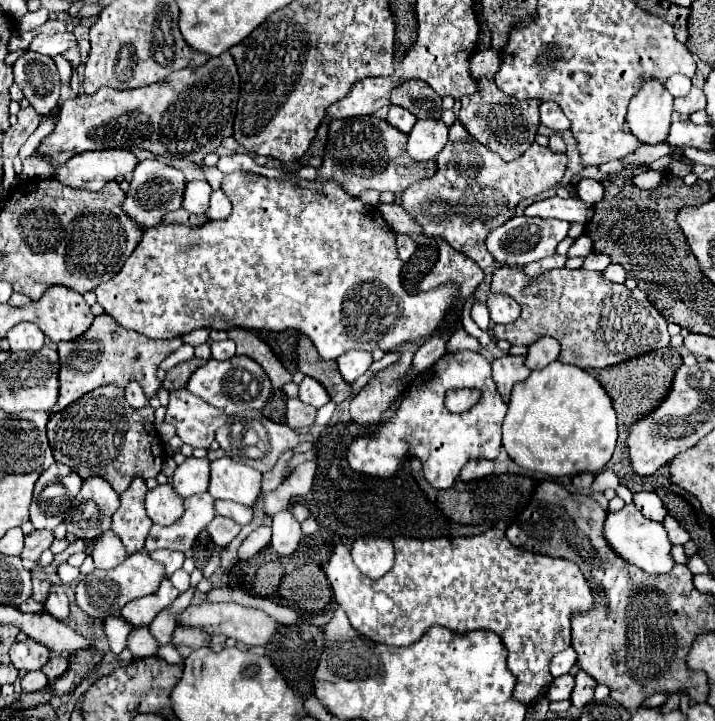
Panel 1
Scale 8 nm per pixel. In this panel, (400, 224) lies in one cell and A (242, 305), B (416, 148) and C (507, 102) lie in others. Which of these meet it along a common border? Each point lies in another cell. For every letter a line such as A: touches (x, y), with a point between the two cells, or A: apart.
A: touches (386, 221)
B: apart
C: apart

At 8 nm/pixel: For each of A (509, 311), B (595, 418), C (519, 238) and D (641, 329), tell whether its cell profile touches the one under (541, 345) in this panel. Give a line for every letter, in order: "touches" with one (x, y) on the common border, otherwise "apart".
A: apart
B: touches (545, 365)
C: apart
D: touches (553, 338)

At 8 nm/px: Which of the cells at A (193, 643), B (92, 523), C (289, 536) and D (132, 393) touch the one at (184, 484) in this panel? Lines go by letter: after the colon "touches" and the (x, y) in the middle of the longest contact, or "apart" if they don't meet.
A: apart
B: apart
C: apart
D: apart

